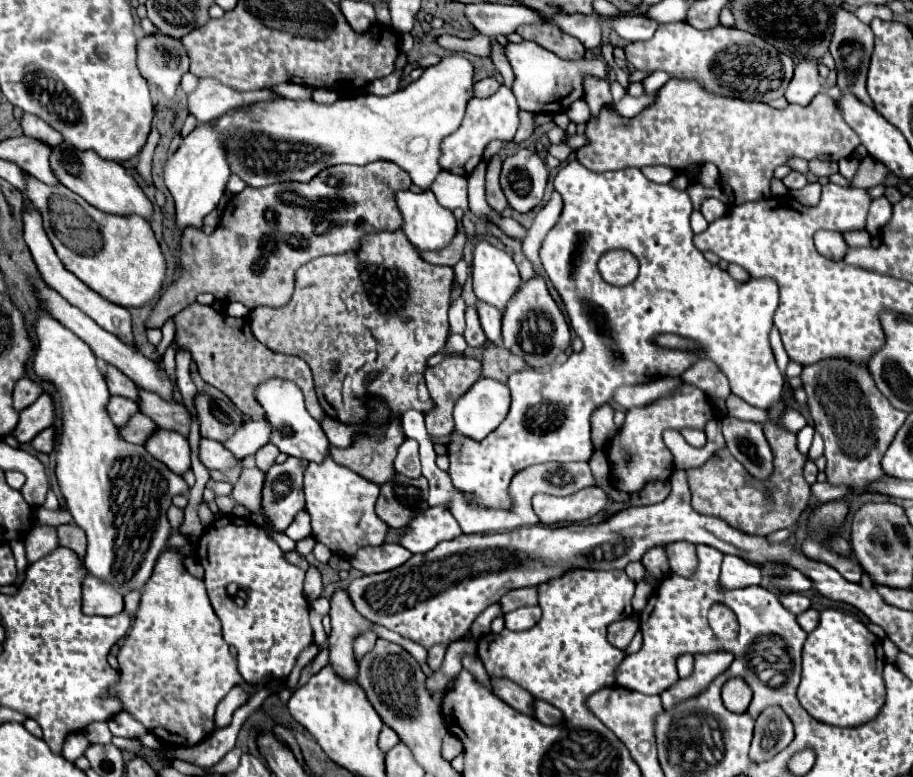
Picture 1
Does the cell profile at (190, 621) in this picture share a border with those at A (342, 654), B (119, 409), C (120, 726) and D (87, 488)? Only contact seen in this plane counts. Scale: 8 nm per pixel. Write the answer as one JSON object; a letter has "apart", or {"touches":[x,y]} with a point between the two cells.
{"A":"apart","B":"apart","C":{"touches":[136,718]},"D":{"touches":[152,570]}}

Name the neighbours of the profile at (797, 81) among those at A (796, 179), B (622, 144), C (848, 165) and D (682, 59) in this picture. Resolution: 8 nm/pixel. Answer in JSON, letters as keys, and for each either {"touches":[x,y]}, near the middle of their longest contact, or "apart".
{"A":"apart","B":{"touches":[808,102]},"C":"apart","D":{"touches":[790,80]}}

